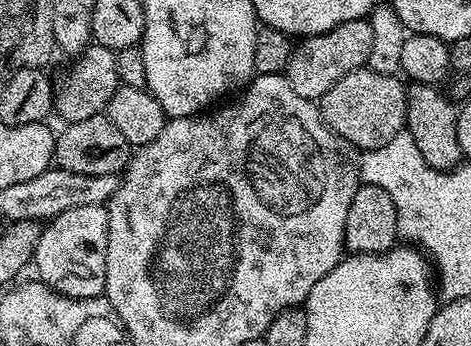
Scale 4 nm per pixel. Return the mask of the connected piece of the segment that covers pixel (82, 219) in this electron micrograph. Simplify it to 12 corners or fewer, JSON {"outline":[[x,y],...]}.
{"outline":[[109,211],[44,223],[36,277],[68,298],[105,293]]}

